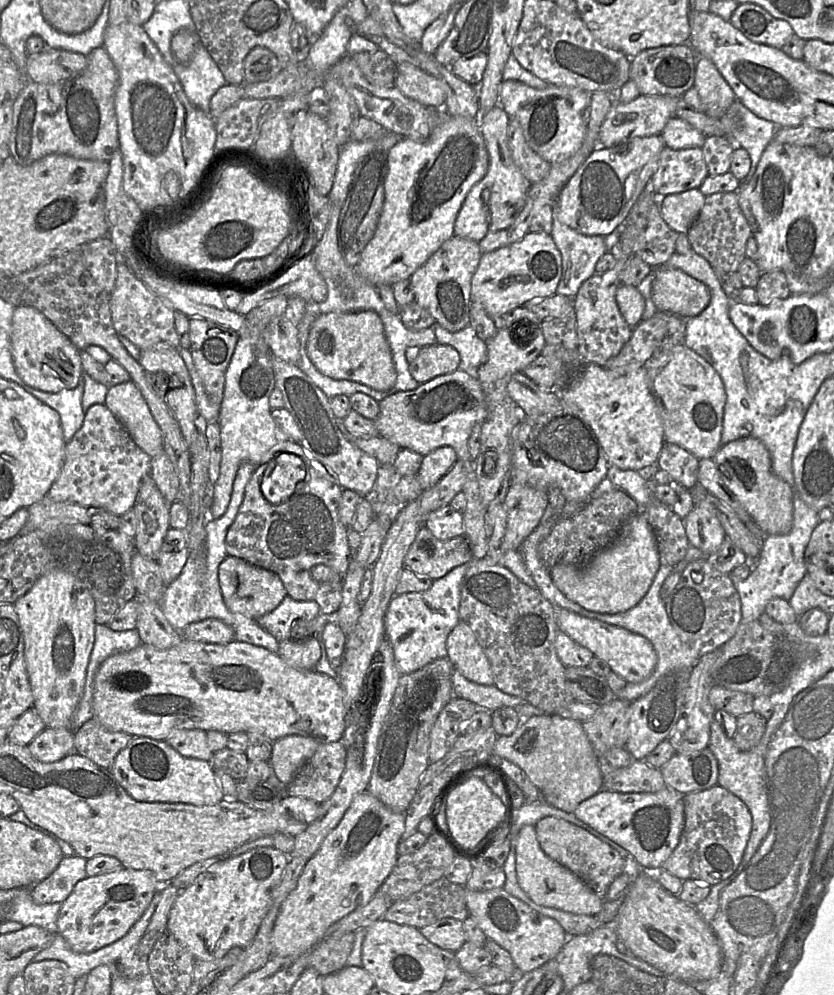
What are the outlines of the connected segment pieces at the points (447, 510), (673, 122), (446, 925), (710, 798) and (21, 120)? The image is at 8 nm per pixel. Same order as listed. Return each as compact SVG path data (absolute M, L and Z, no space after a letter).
M449 504L429 513L424 525L439 540L464 535L463 513Z
M677 116L668 121L660 135L665 145L674 149L702 148L706 138L700 130Z
M443 918L419 929L421 934L437 947L456 952L465 943L463 921L454 918Z
M718 784L682 796L684 828L670 857L661 866L680 880L693 880L709 886L728 878L740 864L752 828L746 804Z
M101 46L87 55L87 66L78 76L53 84L39 84L28 81L12 105L13 123L8 149L16 163L28 166L50 155L63 154L85 160L109 162L113 153L120 147L117 117L115 111L115 92L118 85L117 69Z

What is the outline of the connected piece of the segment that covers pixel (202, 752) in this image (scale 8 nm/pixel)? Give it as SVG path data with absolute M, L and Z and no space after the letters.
M180 729L166 740L179 754L188 758L211 761L213 752L207 744L207 733L201 729Z

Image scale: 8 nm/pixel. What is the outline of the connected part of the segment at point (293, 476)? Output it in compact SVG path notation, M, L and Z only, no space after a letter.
M281 452L268 461L261 480L261 492L264 498L276 505L286 501L297 487L306 482L308 468L301 458L294 454Z

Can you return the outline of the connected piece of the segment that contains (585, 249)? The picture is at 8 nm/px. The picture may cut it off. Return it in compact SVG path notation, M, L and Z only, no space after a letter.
M555 202L550 235L562 257L562 276L558 283L556 294L574 298L581 284L596 273L595 265L599 258L607 251L615 250L619 241L619 228L617 227L605 237L583 235L558 220Z

